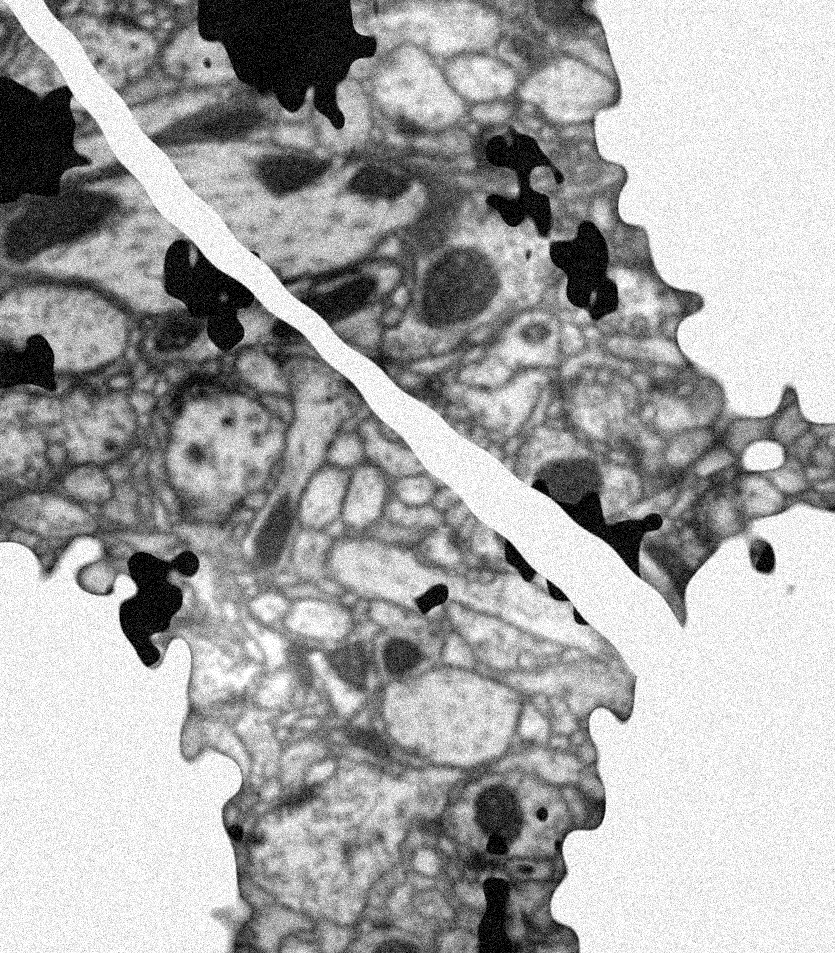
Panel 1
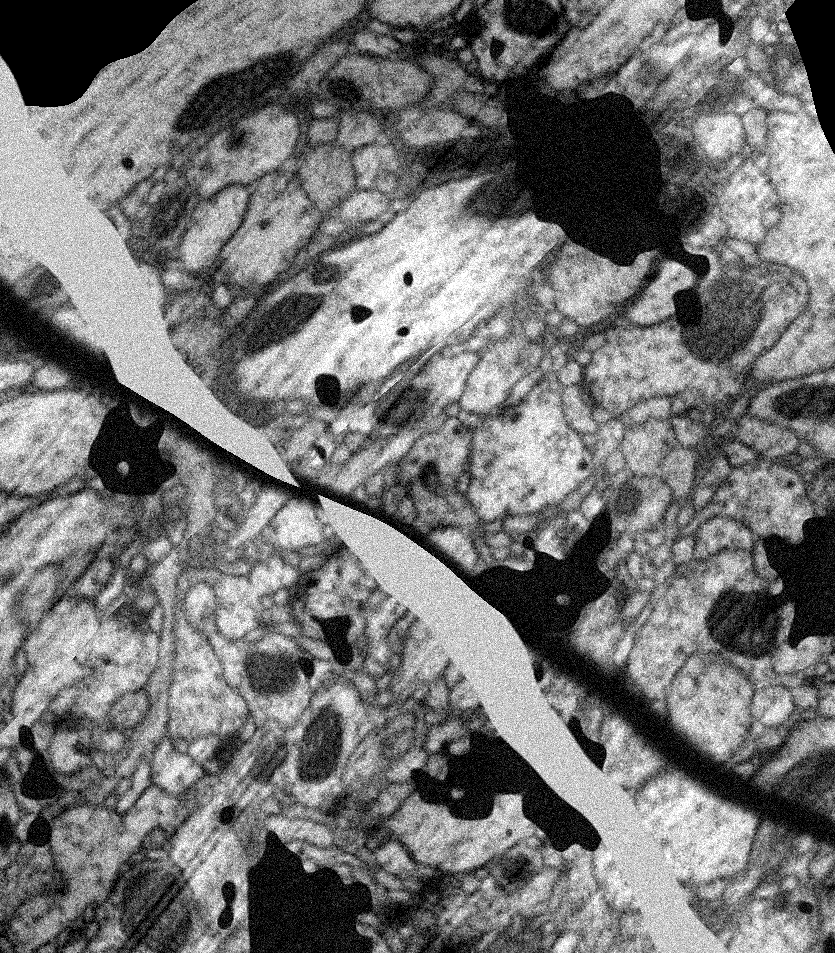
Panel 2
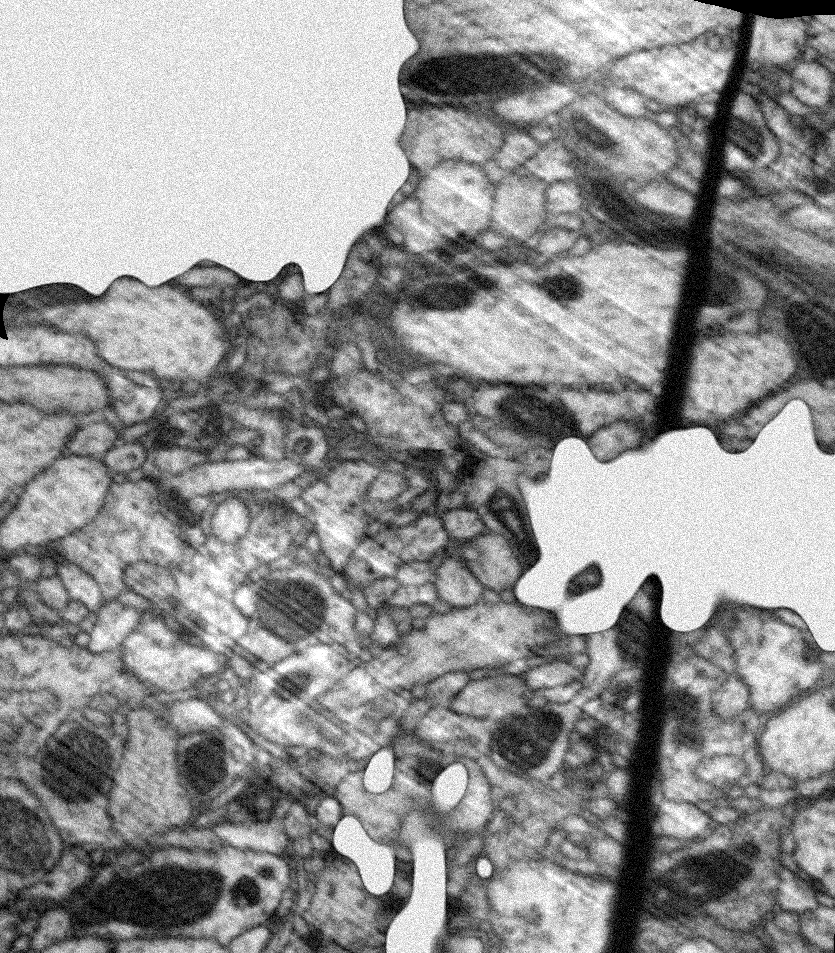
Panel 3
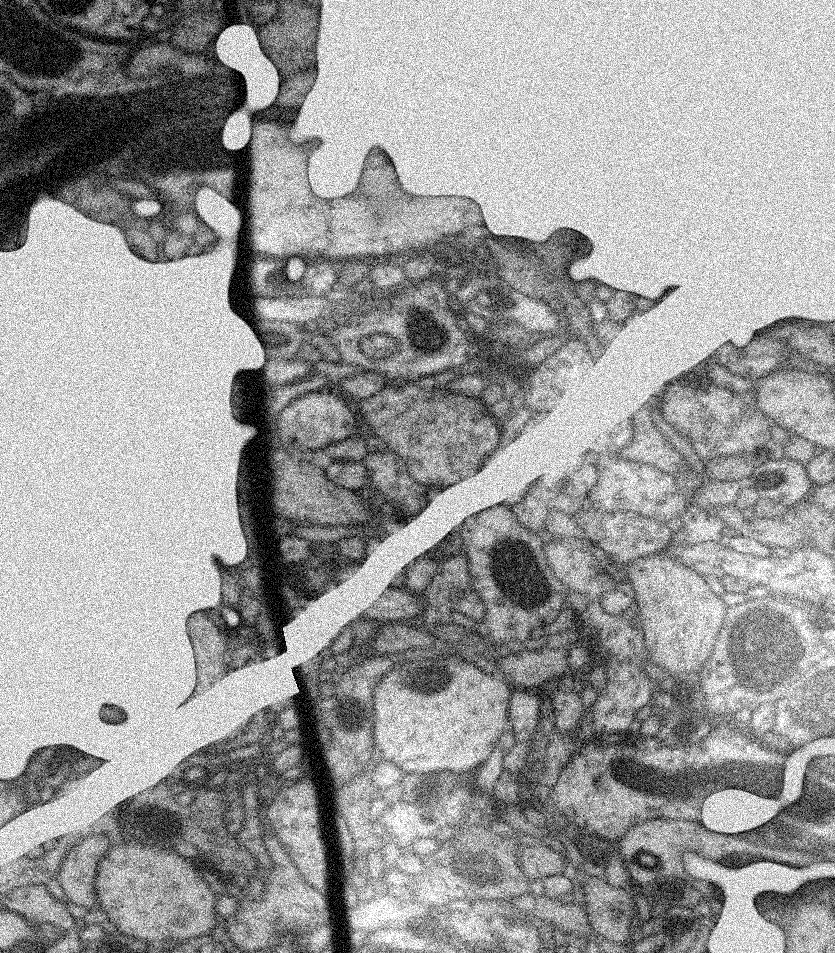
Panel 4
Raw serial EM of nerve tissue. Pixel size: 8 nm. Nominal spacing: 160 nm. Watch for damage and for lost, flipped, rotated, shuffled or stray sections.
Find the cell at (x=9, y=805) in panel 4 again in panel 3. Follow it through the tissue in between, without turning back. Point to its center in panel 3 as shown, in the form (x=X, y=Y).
(x=828, y=928)

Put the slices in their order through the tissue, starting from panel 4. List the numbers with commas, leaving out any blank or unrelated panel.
4, 2, 3, 1

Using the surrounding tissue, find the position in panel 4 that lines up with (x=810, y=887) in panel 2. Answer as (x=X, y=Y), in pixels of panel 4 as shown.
(x=270, y=952)

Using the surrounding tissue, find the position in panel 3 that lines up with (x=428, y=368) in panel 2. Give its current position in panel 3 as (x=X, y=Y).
(x=570, y=391)

